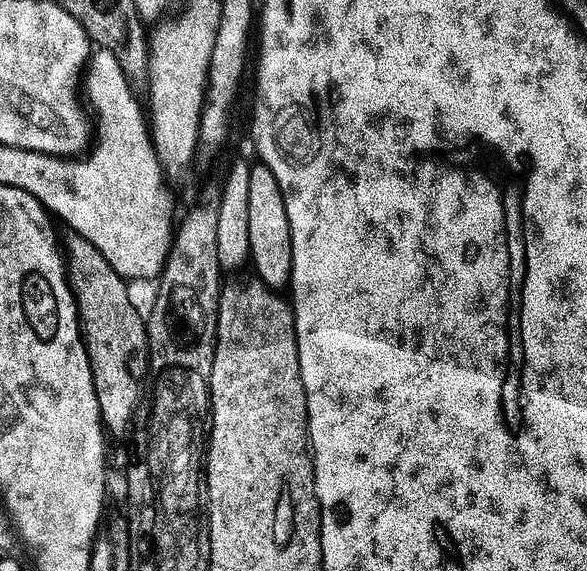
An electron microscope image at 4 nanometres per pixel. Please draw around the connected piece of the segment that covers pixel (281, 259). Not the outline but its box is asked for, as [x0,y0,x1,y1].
[250,162,292,290]

